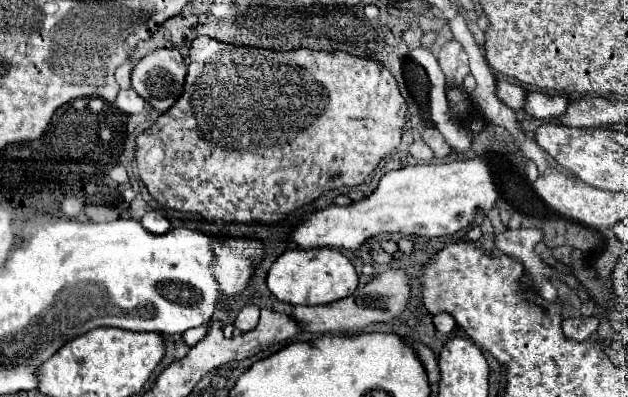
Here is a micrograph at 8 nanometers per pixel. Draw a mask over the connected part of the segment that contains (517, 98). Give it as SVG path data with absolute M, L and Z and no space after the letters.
M497 80L495 82L495 96L509 108L513 110L521 110L523 106L523 100L525 100L525 90L517 84L509 84L505 80Z

